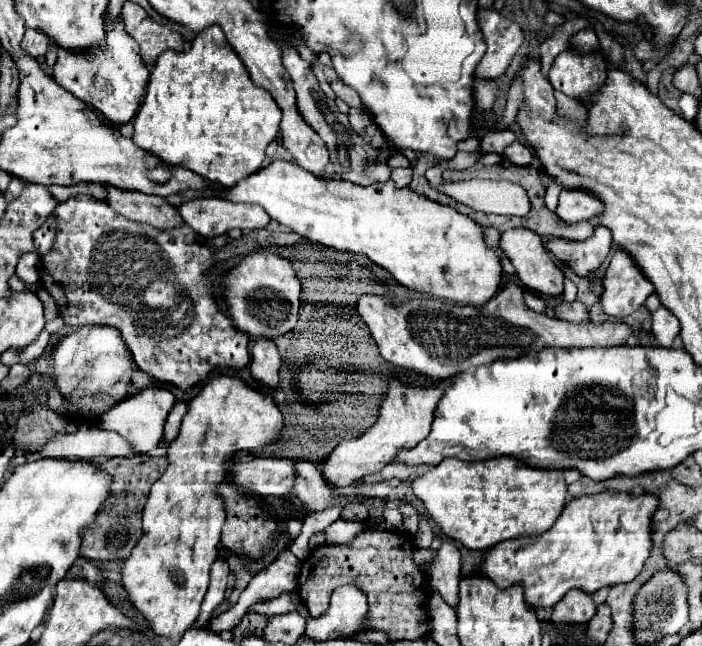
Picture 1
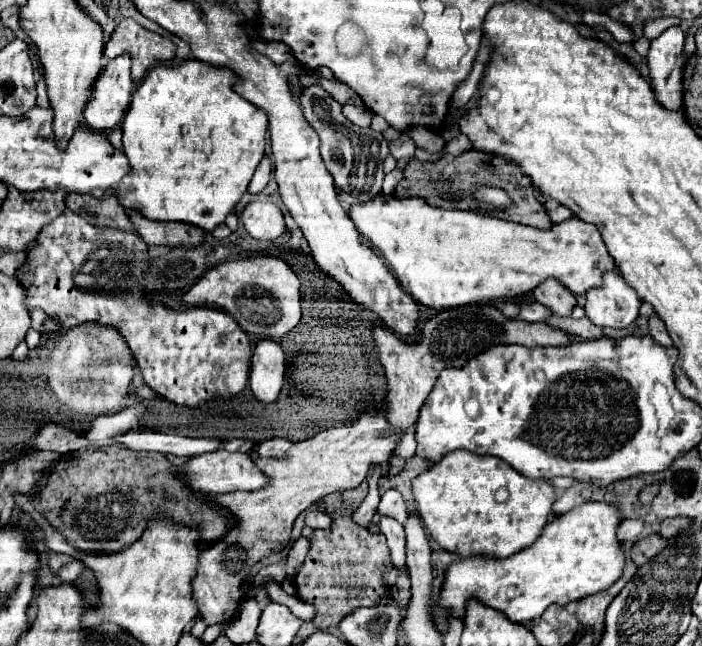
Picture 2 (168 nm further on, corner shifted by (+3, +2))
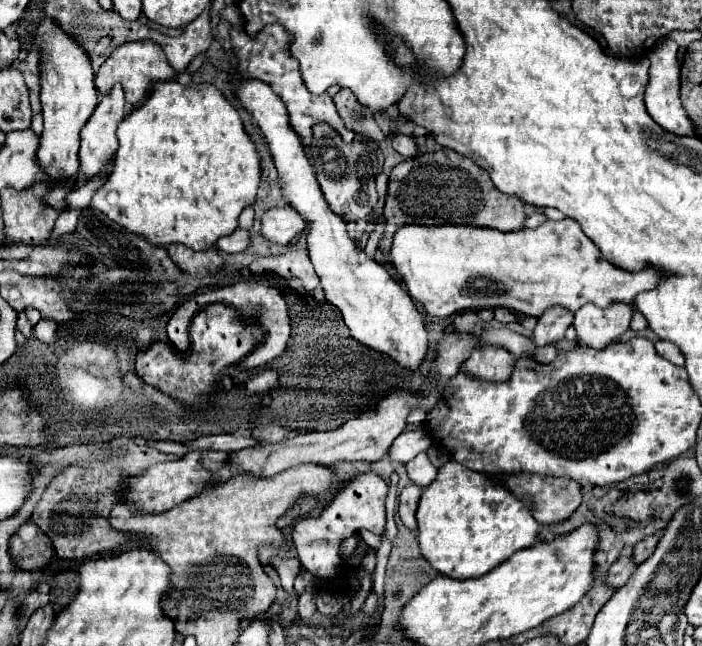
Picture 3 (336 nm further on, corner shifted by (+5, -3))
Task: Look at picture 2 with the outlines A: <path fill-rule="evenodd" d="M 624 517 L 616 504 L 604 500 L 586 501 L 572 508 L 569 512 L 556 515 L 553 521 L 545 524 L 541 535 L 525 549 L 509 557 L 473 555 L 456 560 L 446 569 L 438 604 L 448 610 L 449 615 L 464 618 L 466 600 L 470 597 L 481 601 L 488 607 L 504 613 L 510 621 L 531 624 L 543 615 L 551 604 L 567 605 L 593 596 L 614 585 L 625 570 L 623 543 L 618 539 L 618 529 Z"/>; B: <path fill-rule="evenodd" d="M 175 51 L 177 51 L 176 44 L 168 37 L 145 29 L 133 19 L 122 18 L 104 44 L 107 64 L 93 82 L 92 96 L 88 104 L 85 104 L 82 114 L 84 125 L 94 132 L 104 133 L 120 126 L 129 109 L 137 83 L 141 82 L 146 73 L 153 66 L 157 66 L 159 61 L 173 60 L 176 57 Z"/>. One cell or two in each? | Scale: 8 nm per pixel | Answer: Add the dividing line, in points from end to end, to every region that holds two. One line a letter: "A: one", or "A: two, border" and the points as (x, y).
A: one
B: two, border (107, 60), (127, 51), (131, 57), (130, 76), (136, 83)

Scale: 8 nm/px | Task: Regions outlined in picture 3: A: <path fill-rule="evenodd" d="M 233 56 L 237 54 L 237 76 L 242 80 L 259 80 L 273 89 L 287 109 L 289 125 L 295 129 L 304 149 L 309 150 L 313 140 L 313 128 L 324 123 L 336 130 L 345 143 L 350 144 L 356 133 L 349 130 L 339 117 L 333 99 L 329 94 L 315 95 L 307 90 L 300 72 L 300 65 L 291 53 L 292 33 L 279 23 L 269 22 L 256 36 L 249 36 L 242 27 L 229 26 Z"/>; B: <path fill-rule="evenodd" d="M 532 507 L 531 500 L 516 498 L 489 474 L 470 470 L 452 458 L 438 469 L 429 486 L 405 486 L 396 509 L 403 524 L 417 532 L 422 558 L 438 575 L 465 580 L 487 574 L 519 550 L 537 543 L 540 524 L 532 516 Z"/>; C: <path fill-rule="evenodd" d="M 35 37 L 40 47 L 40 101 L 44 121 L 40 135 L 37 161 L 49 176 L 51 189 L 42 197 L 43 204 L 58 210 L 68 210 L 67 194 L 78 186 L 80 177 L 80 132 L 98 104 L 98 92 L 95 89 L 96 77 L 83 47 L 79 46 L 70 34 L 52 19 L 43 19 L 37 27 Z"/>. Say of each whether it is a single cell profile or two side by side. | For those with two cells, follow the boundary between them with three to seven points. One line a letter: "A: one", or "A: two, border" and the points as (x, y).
A: one
B: two, border (424, 487), (415, 512), (417, 531)
C: one

